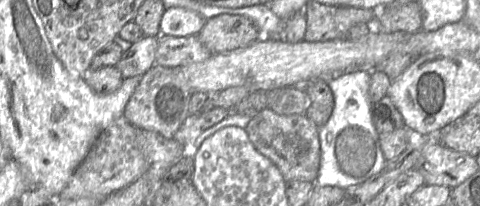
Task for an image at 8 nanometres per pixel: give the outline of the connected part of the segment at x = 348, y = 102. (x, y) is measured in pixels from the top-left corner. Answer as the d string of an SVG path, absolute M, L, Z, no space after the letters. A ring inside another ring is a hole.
M355 70L328 80L335 103L329 120L319 128L321 156L316 185L336 186L346 190L379 175L386 167L387 160L381 150L379 133L371 113L371 72Z

